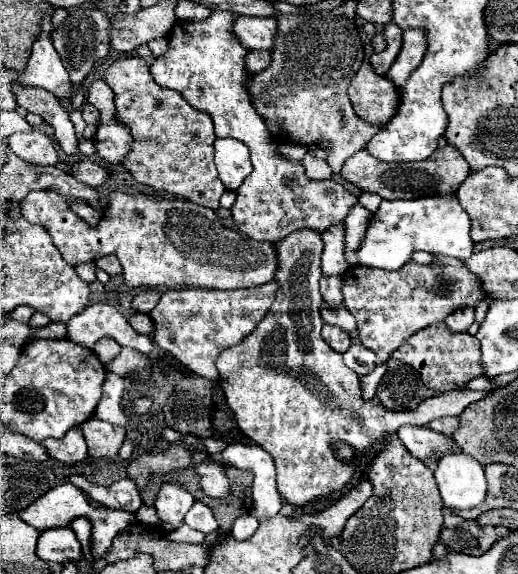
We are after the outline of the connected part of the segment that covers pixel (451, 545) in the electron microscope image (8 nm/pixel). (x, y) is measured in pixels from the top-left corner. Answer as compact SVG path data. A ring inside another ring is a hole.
M466 521L458 527L444 527L440 531L440 541L448 551L466 553L466 555L484 555L492 543L500 537L494 527L482 527L476 521Z

